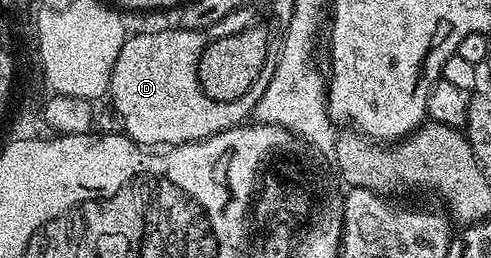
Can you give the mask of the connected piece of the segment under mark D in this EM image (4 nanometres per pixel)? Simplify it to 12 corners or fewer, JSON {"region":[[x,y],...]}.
{"region":[[200,31],[130,34],[108,98],[168,149],[246,122],[197,76]]}

